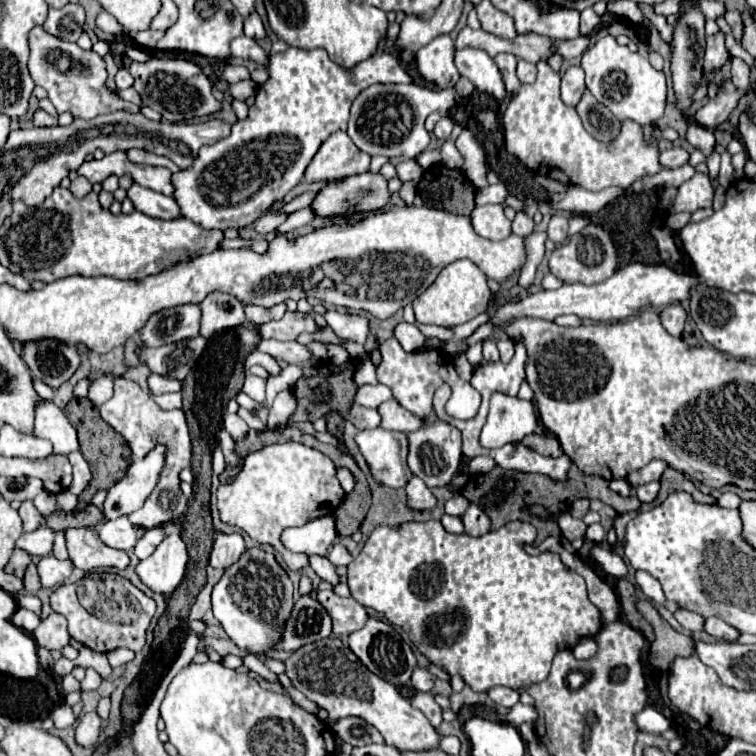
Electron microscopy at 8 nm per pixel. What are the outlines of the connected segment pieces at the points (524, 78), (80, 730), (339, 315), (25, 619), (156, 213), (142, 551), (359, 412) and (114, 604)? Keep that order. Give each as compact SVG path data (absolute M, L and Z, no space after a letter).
M519 60L517 64L517 76L523 84L531 84L535 82L535 76L537 76L537 66L535 64L527 64L525 60Z
M87 712L85 716L81 716L81 722L77 726L77 742L81 746L93 746L99 738L99 730L101 730L101 718L97 716L97 712Z
M325 312L323 318L327 320L327 324L331 326L331 330L347 340L365 344L367 336L369 336L369 322L363 316L357 314L349 314L349 312Z
M19 608L19 610L13 614L11 622L13 622L17 628L21 628L21 630L25 630L25 632L31 634L31 632L41 624L41 618L39 618L35 612L31 612L31 610Z
M133 184L127 190L127 196L133 200L135 208L139 212L147 214L147 216L163 218L163 220L175 220L175 218L181 216L179 204L171 196L165 196L161 192L155 192L155 190L143 188L139 184Z
M151 528L151 530L147 530L147 532L139 538L139 542L135 544L135 548L133 548L135 556L137 556L139 560L151 556L151 554L155 552L155 548L159 546L161 540L163 540L163 532L161 532L161 528Z
M353 404L349 420L353 422L353 426L357 430L365 430L365 428L377 428L379 422L381 422L381 416L379 416L379 412L375 408L365 408L365 406Z
M89 574L75 584L59 586L51 594L51 608L67 618L71 638L97 652L109 652L119 646L139 652L145 646L145 632L157 606L143 592L137 596L137 590L129 582L125 582L125 588L131 590L125 590L123 580L125 578L117 574Z

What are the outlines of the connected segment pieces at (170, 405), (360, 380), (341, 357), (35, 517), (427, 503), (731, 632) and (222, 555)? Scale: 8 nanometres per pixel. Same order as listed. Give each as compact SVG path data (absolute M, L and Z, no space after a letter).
M175 392L175 394L153 394L151 398L155 400L155 404L157 404L161 410L181 408L181 394L179 394L179 392Z
M365 356L359 360L359 368L357 368L357 374L355 374L355 382L359 386L365 386L365 384L375 384L377 378L375 378L375 364L371 364L371 358Z
M327 344L329 348L329 358L335 362L335 364L343 364L349 360L349 352L343 348L343 346L335 346L335 344Z
M25 500L21 506L19 506L19 516L23 520L23 532L31 532L31 530L37 530L41 526L41 514L39 510L33 506L31 500Z
M413 476L407 484L407 506L415 512L425 512L425 510L433 510L437 506L437 498L433 496L433 492L425 486L425 482L417 476Z
M707 618L705 620L705 630L715 636L717 640L727 640L727 642L737 642L739 640L739 630L735 630L733 626L729 626L727 622L719 620L719 618Z
M219 532L215 536L215 544L211 550L211 558L209 564L213 568L229 568L235 560L239 560L239 556L245 552L245 542L241 534L223 534Z

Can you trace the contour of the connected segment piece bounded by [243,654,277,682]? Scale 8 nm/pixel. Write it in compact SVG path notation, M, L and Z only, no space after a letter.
M249 654L249 656L245 656L243 658L243 662L245 662L245 666L249 668L249 670L253 670L253 672L257 672L259 676L263 676L263 678L267 678L269 682L277 682L277 674L273 674L257 656L253 656L253 654Z

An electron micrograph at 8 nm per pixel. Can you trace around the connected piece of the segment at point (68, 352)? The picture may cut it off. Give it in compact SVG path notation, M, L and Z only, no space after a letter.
M35 340L21 344L21 356L33 376L51 388L65 384L81 364L77 346L59 340Z

